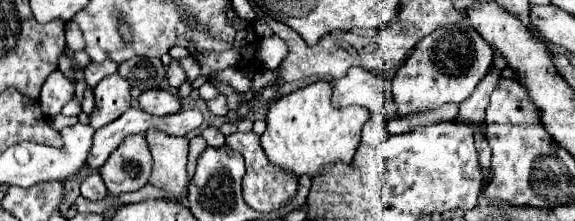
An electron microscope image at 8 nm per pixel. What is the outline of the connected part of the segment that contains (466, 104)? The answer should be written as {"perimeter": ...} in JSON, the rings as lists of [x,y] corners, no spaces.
{"perimeter":[[[493,66],[493,68],[489,70],[489,74],[479,82],[479,86],[475,88],[475,92],[473,92],[467,100],[463,100],[463,102],[459,104],[459,114],[457,114],[457,118],[463,120],[463,122],[475,124],[475,130],[479,130],[479,124],[485,120],[485,108],[487,108],[487,104],[489,104],[489,96],[491,96],[491,92],[499,86],[501,80],[503,80],[501,70]]]}

